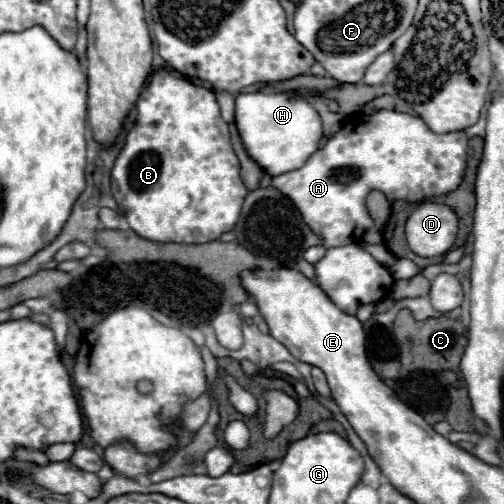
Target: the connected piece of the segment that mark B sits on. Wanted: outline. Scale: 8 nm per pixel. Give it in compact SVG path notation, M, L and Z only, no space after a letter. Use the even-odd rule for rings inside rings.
M158 70L142 90L136 110L138 120L128 132L126 146L112 170L112 194L128 226L146 240L182 244L212 242L224 232L230 232L240 216L248 190L240 178L240 162L232 150L228 124L220 116L216 94L192 84L188 78L174 78L166 70Z

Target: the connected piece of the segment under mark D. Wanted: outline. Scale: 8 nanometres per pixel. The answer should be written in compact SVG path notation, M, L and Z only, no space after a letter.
M424 200L406 222L406 240L418 256L446 254L458 234L458 216L454 208Z

